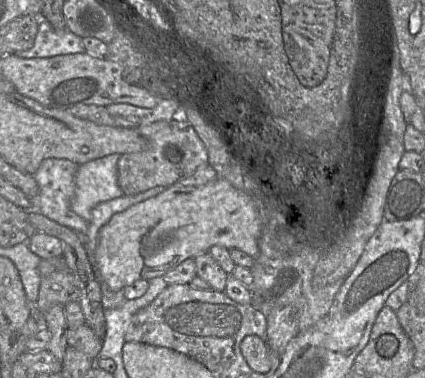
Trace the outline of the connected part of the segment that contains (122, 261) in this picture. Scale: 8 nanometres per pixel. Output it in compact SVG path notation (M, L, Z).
M217 179L202 186L184 186L175 183L145 201L114 214L100 230L98 246L93 257L93 270L98 281L109 290L121 291L137 280L163 277L188 258L204 254L215 245L239 249L253 258L259 255L261 219L258 198L255 199L234 188L226 179Z

